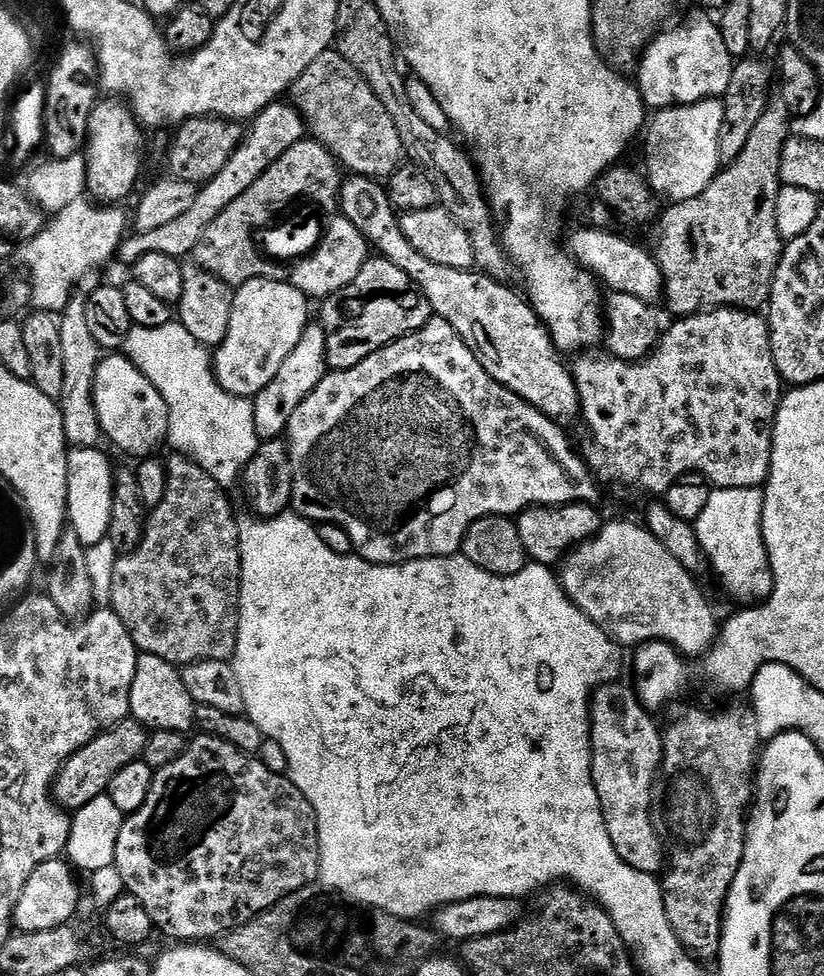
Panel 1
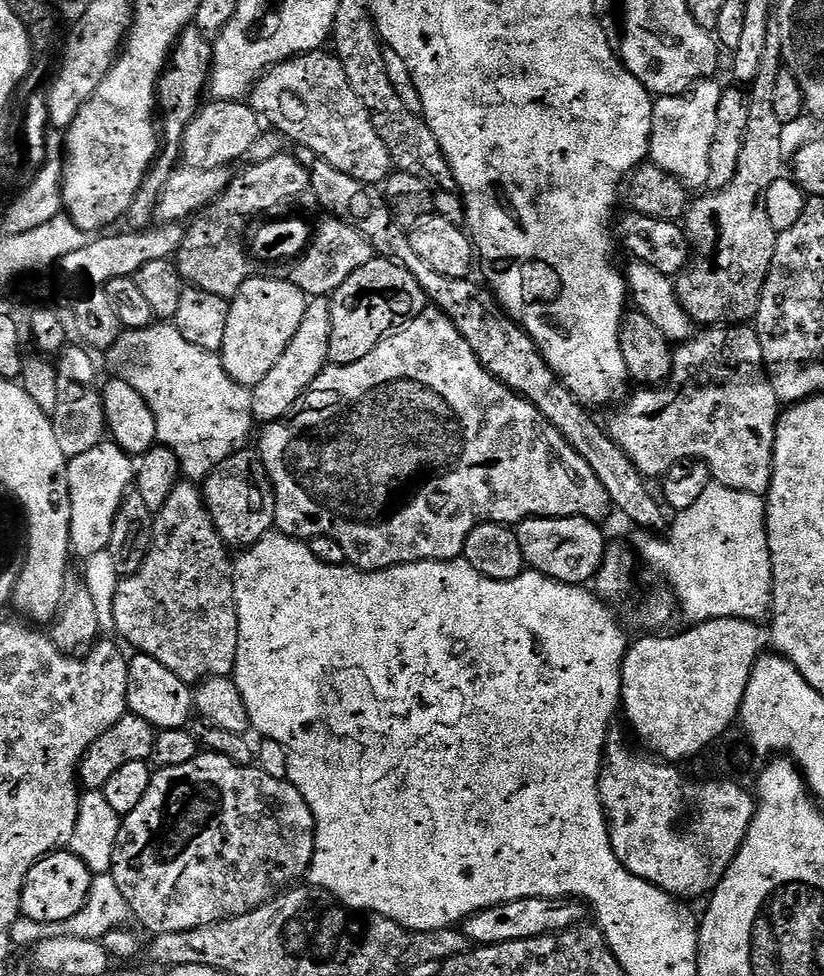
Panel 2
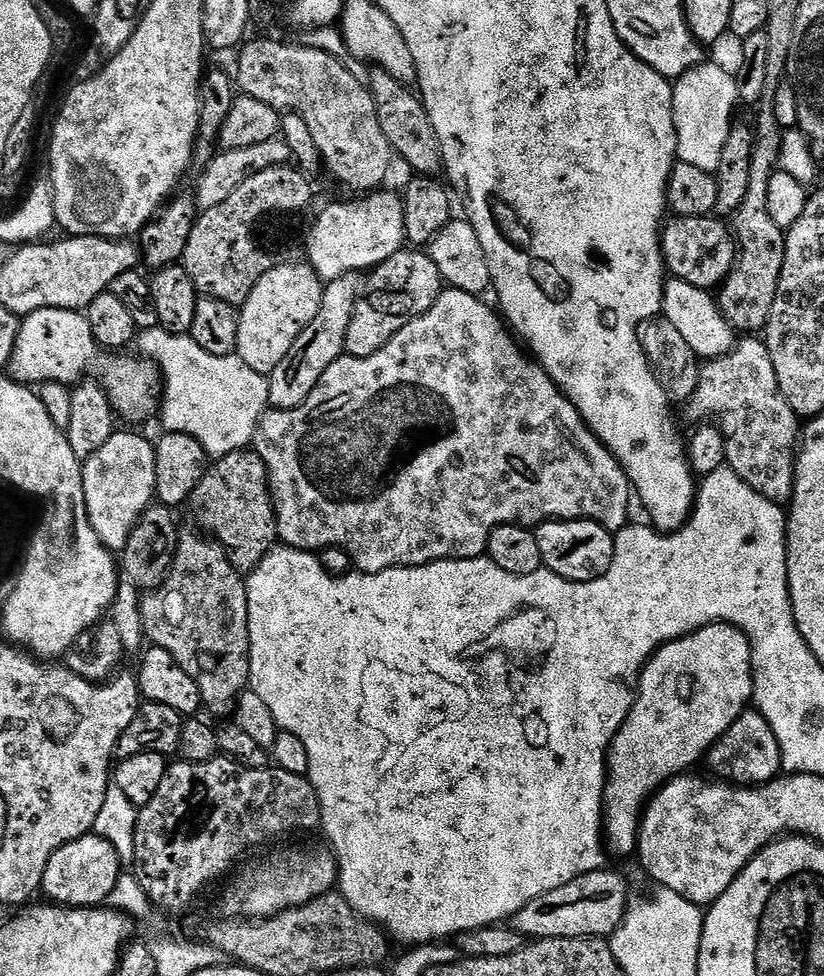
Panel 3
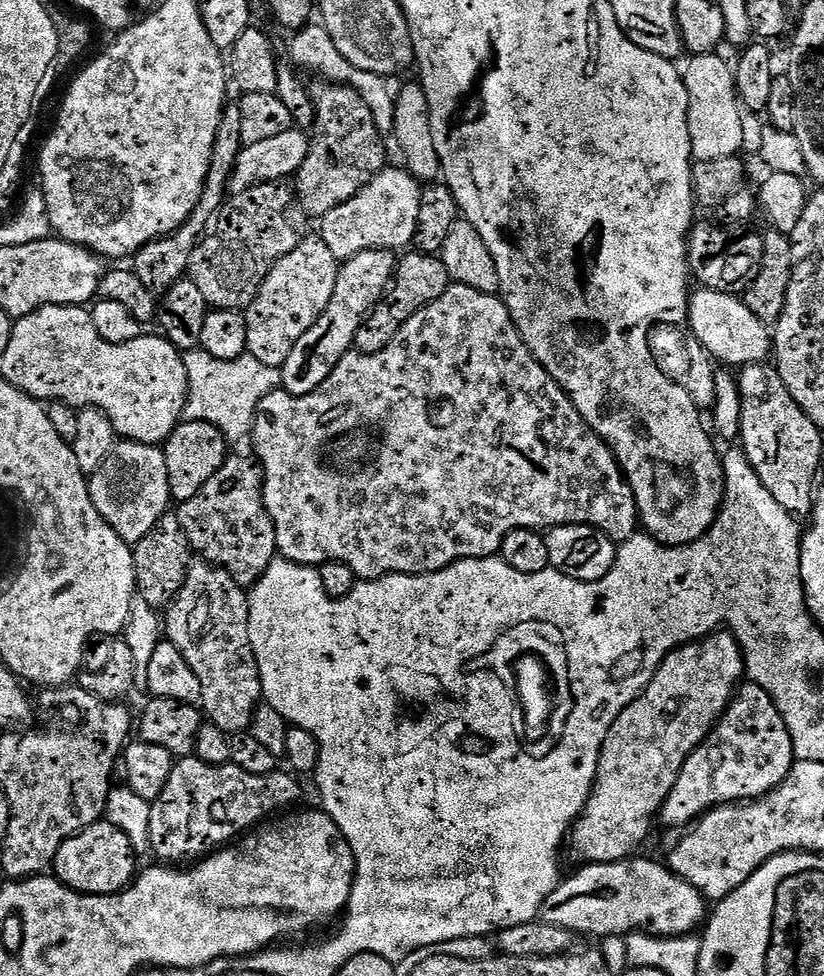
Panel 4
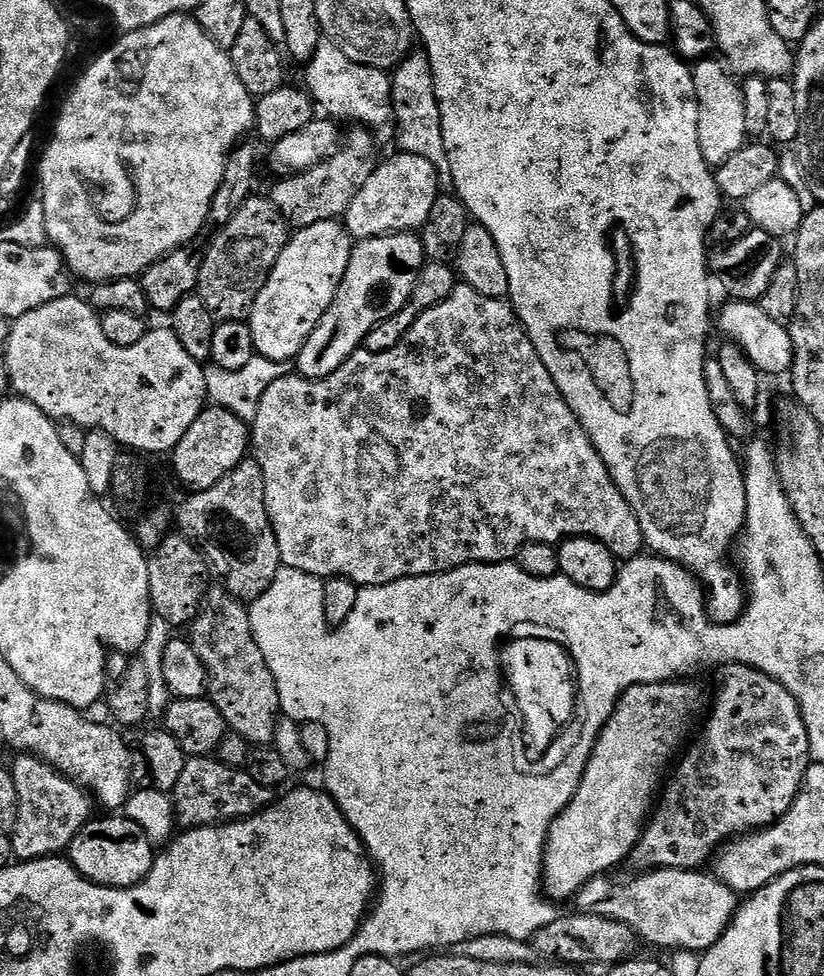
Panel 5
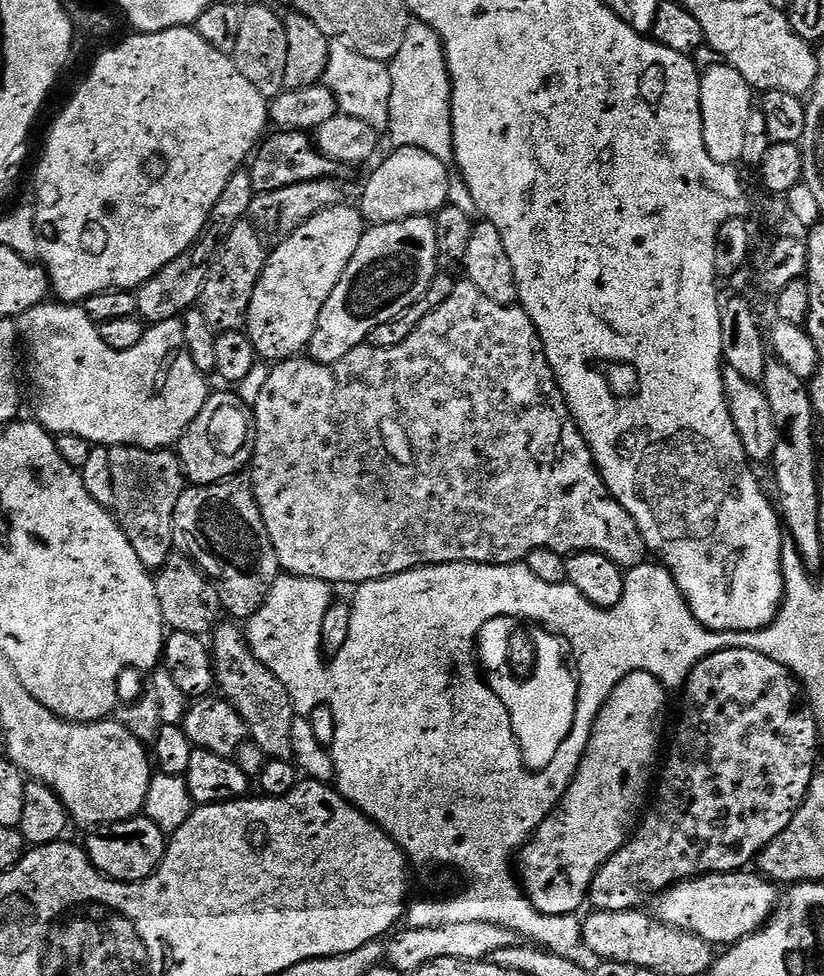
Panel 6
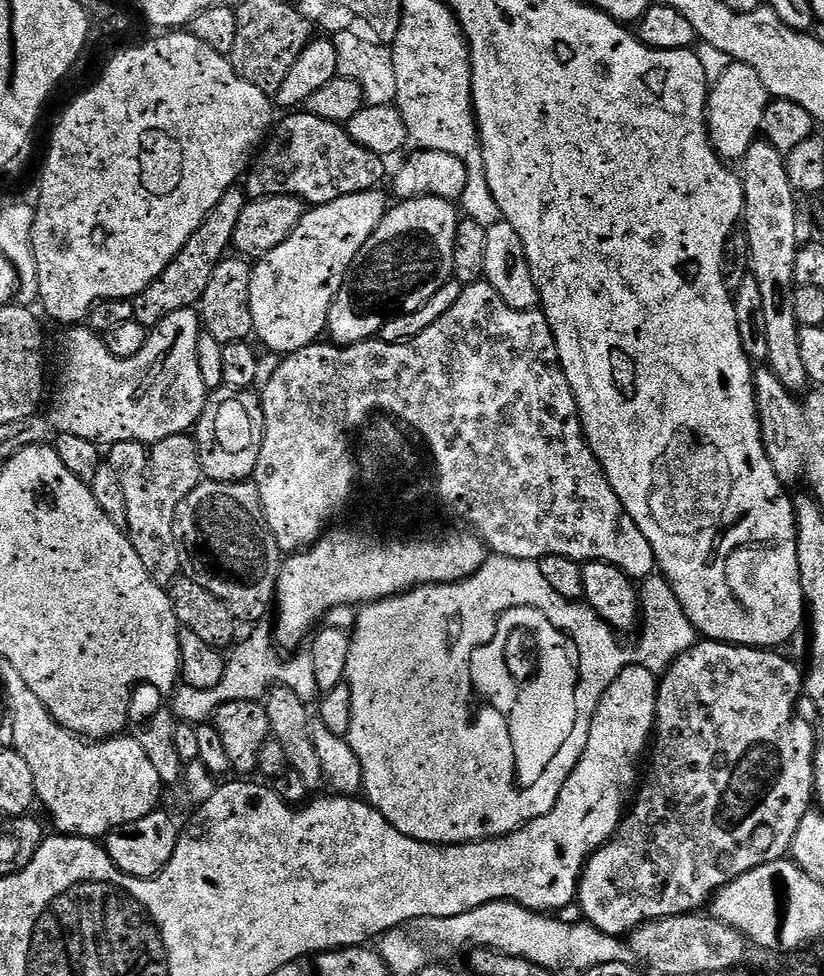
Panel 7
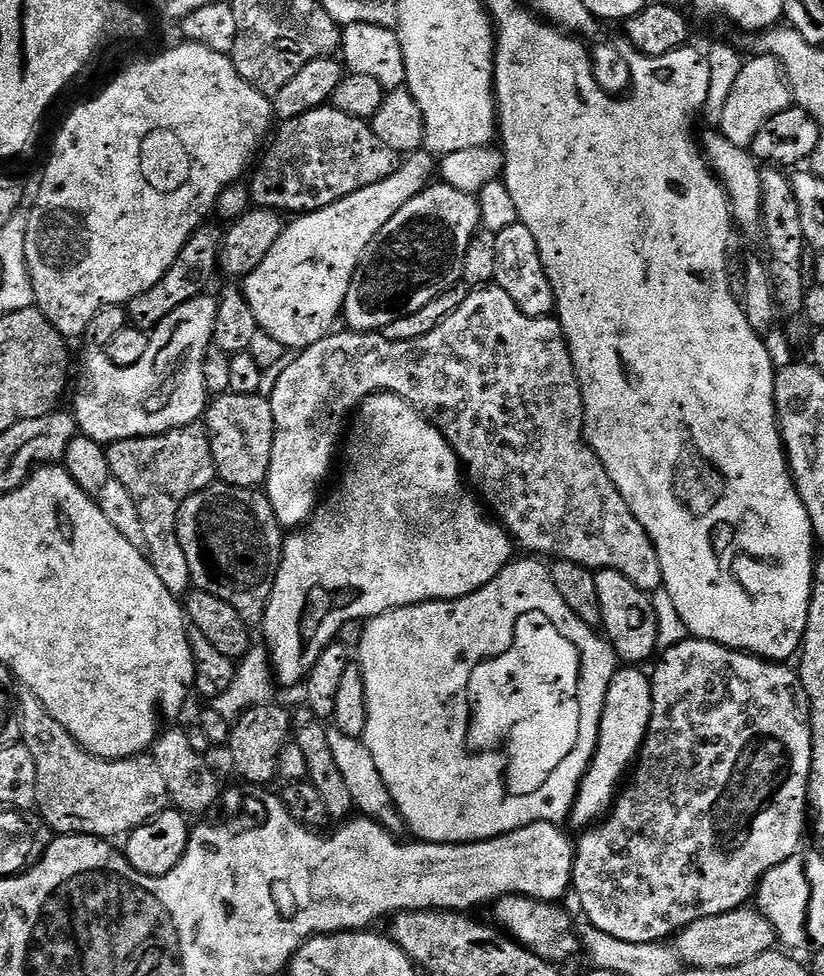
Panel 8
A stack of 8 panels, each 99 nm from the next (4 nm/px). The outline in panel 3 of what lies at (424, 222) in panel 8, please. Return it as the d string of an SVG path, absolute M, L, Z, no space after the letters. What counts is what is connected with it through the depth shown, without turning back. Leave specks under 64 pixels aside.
M349 274L327 281L322 306L314 322L310 322L310 326L302 330L290 354L286 354L286 358L282 358L282 362L278 362L276 369L268 376L268 402L273 409L297 408L299 404L306 402L306 398L310 398L310 394L318 386L322 374L326 374L326 370L338 357L345 355L346 330L350 326L350 318L354 314L354 306L362 288L361 281L356 279L355 275Z

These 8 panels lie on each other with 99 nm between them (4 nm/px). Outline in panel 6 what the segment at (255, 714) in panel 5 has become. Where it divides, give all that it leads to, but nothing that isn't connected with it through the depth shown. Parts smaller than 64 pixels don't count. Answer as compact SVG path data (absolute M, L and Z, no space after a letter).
M221 622L210 636L212 665L219 695L242 714L248 735L273 760L292 760L292 727L298 715L286 686L253 654L241 625Z

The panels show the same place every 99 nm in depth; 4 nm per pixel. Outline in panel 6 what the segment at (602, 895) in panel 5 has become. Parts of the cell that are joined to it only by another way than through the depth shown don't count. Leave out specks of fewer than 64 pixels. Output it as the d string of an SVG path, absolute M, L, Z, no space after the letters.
M713 872L711 876L684 880L655 897L654 915L662 923L698 934L698 938L714 946L734 945L760 931L772 919L782 900L773 881L753 872Z

